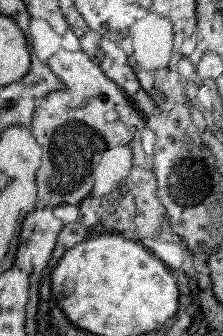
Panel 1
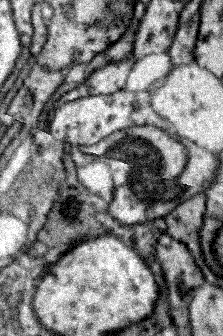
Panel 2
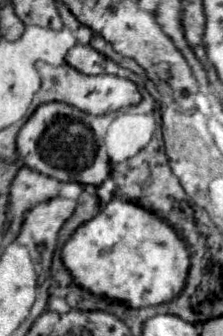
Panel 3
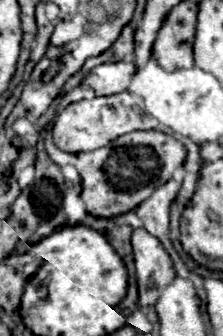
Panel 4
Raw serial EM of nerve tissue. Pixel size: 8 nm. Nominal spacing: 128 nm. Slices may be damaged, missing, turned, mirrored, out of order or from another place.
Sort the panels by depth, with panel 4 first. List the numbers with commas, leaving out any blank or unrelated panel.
4, 2, 3, 1

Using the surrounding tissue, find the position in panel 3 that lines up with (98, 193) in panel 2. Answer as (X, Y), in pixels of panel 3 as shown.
(130, 156)

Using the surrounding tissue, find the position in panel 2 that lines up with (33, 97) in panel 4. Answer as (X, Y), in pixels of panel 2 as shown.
(29, 98)

